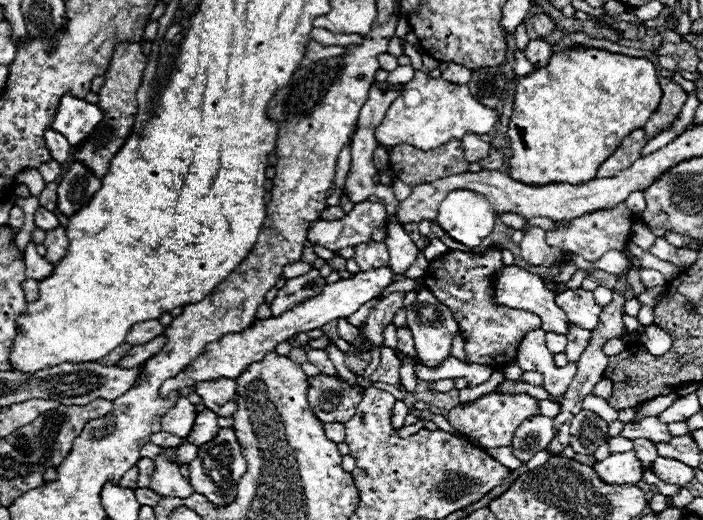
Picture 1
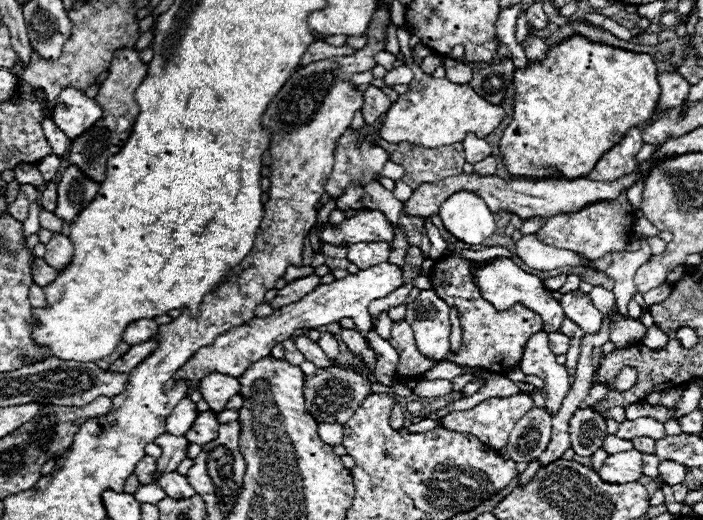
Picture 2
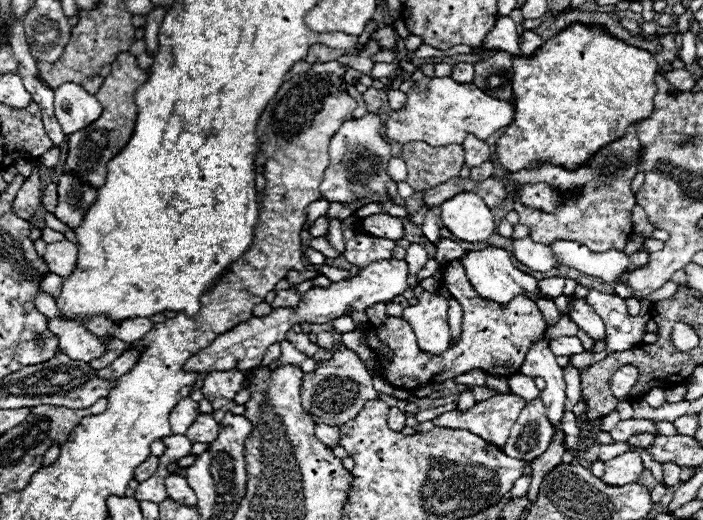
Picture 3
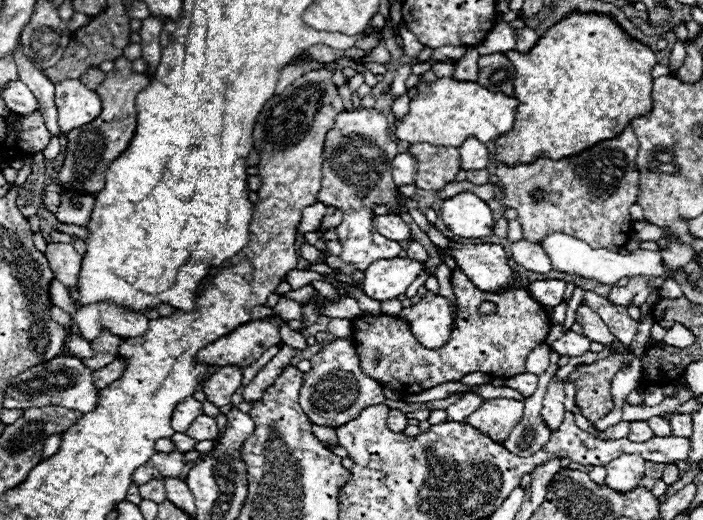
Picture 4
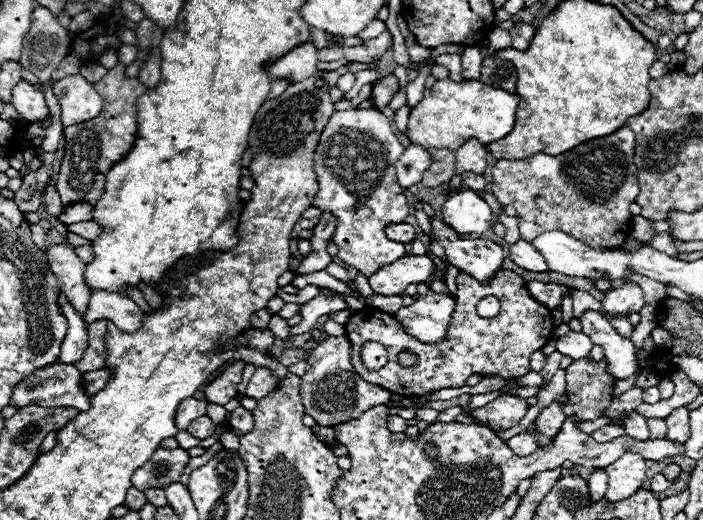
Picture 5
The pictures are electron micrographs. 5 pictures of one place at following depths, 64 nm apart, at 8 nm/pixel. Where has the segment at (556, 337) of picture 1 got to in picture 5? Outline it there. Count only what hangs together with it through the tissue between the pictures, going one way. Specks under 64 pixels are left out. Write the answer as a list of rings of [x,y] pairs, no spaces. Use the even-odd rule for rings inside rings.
[[[568,332],[566,336],[556,340],[556,350],[562,352],[564,356],[570,356],[572,360],[580,360],[586,358],[592,350],[592,340],[584,334],[584,332]]]

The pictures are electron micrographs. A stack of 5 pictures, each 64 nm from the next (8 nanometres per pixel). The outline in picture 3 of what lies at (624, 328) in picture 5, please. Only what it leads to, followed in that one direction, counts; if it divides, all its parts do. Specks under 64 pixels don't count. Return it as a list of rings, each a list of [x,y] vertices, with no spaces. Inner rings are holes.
[[[590,290],[586,302],[596,310],[596,314],[606,324],[608,346],[604,354],[612,354],[616,350],[632,350],[642,340],[644,324],[651,318],[651,302],[643,299],[643,309],[638,316],[630,316],[626,310],[626,300],[614,294],[602,294],[598,290]]]

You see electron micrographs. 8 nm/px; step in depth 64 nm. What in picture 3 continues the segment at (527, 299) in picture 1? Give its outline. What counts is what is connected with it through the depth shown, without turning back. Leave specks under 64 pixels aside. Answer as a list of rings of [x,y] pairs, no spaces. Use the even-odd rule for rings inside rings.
[[[488,246],[484,250],[468,250],[462,258],[460,258],[464,270],[466,270],[466,276],[468,280],[474,284],[476,292],[480,292],[480,296],[484,298],[492,298],[500,304],[508,304],[508,300],[512,300],[514,296],[518,294],[524,294],[528,296],[532,302],[536,302],[536,306],[540,308],[540,312],[544,312],[544,318],[548,320],[548,326],[554,326],[558,320],[560,320],[560,314],[556,310],[556,304],[552,300],[546,300],[546,298],[538,298],[538,286],[536,286],[536,280],[524,272],[520,272],[518,268],[512,266],[512,260],[510,260],[510,252],[506,252],[504,248],[494,248],[494,246]]]

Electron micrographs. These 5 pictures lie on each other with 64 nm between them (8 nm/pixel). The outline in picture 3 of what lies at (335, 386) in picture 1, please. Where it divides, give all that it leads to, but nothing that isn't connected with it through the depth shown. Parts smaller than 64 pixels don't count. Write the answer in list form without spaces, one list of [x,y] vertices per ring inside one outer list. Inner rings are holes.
[[[342,344],[342,348],[332,350],[332,358],[318,360],[316,370],[312,374],[304,374],[300,398],[304,410],[312,416],[316,424],[340,426],[352,420],[352,416],[356,416],[356,412],[360,412],[360,408],[368,400],[378,400],[378,392],[374,390],[372,376],[364,368],[362,360],[356,356],[356,352]]]

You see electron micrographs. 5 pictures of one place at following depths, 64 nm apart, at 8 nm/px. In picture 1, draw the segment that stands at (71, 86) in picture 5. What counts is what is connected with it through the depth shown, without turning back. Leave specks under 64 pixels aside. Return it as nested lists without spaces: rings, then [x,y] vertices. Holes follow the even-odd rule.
[[[64,94],[60,98],[52,128],[64,134],[70,146],[76,146],[84,142],[84,138],[102,118],[104,118],[104,110],[100,110],[98,104],[86,102],[72,94]]]

